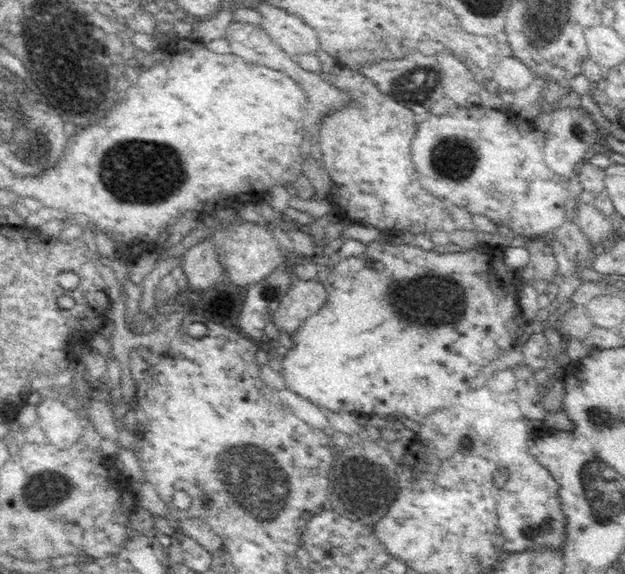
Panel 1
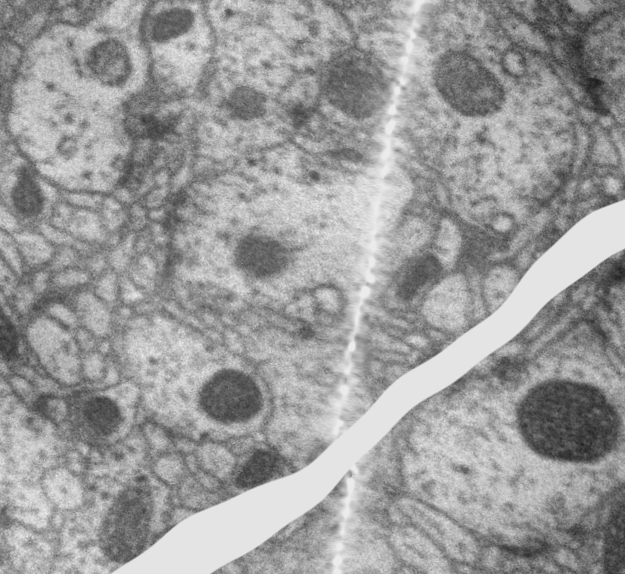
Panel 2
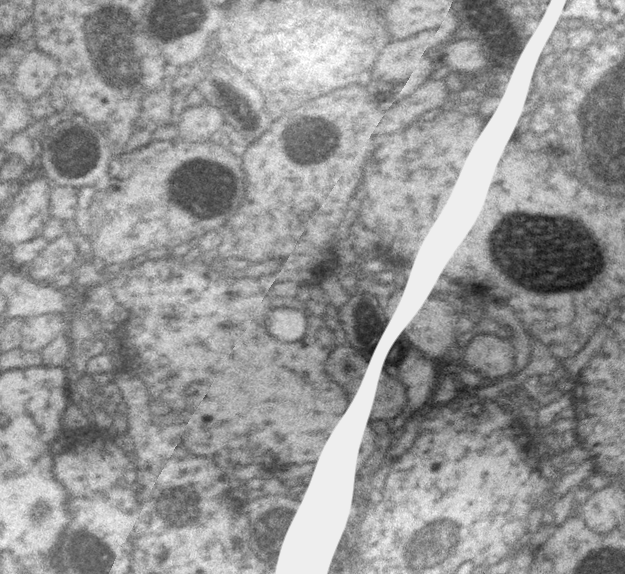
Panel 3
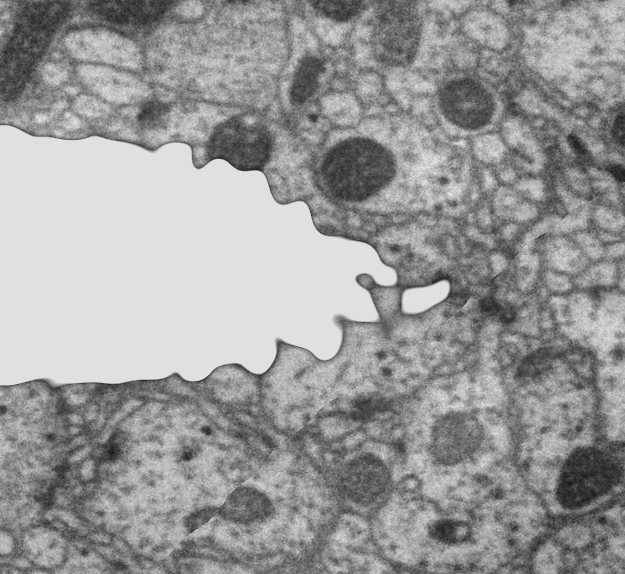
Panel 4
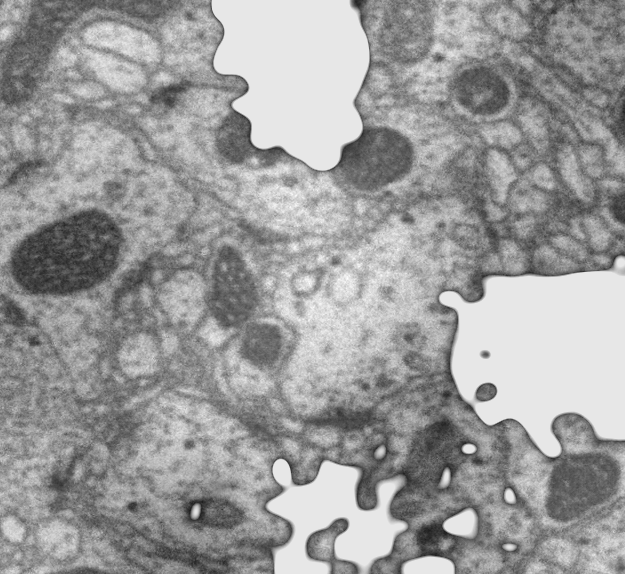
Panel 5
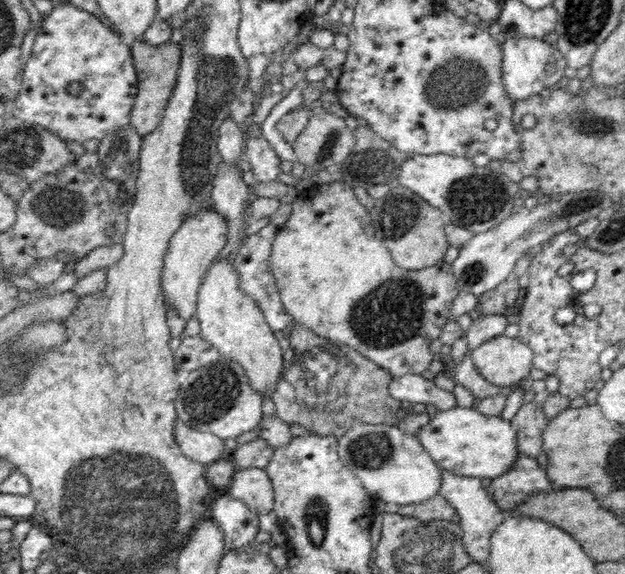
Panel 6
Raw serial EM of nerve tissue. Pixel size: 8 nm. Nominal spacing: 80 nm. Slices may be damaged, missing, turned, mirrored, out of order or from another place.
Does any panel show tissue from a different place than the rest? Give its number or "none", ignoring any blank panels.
6

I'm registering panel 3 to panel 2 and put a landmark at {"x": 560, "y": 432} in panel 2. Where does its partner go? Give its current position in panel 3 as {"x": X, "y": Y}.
{"x": 537, "y": 242}

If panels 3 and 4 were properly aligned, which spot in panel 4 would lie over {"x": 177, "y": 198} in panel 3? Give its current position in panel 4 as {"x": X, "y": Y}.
{"x": 380, "y": 173}

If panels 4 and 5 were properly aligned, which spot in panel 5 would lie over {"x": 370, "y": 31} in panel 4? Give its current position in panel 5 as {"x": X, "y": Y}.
{"x": 384, "y": 21}

